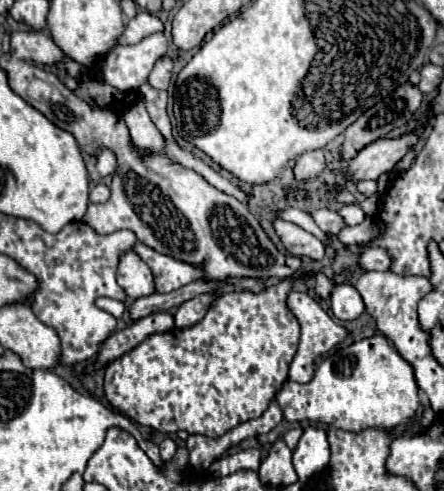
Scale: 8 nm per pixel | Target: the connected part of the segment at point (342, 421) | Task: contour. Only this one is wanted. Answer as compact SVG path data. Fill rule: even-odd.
M373 335L337 349L315 367L315 375L309 383L285 381L285 387L277 391L275 399L289 423L307 419L343 431L363 431L367 427L393 429L409 423L419 409L413 367L383 335ZM355 363L361 363L361 373L355 373Z

